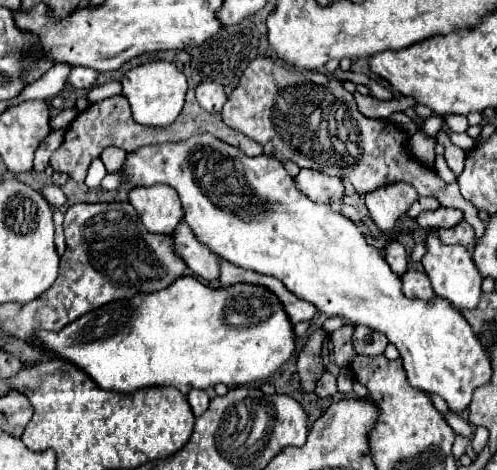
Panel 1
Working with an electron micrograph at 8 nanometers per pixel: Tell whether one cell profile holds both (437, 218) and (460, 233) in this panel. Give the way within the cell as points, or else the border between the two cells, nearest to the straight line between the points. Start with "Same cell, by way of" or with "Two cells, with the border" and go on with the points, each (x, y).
Two cells, with the border (438, 229), (452, 228), (453, 226), (455, 226), (455, 224), (458, 224), (459, 222), (461, 222), (462, 219), (464, 219)

